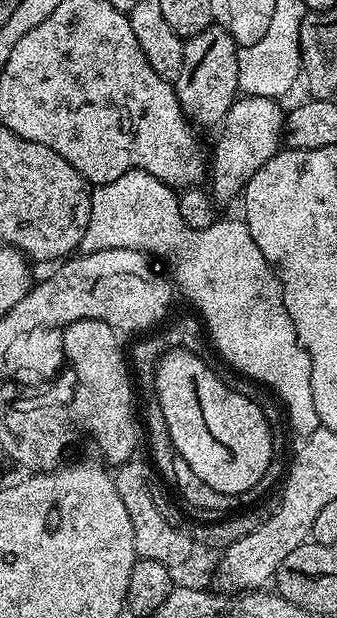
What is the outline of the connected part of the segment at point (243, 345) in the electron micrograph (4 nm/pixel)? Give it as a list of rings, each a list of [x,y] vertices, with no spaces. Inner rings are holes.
[[[139,168],[128,170],[116,182],[97,185],[90,193],[90,221],[84,230],[80,245],[82,252],[99,252],[113,248],[135,248],[137,252],[155,254],[161,248],[171,248],[178,265],[172,271],[177,291],[194,303],[193,311],[200,317],[217,355],[236,373],[272,390],[284,405],[290,424],[305,438],[319,428],[316,402],[312,402],[312,366],[310,355],[298,341],[292,318],[284,306],[282,284],[278,274],[260,254],[260,246],[250,237],[250,231],[241,219],[220,218],[212,226],[188,230],[180,218],[180,206],[175,189],[160,182],[152,174]]]

